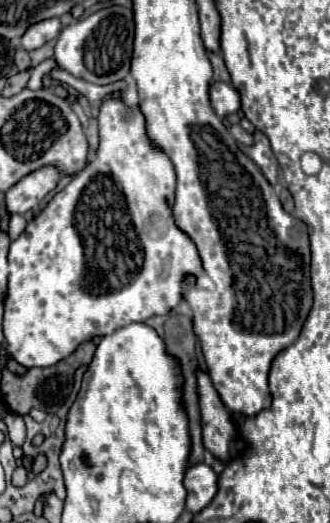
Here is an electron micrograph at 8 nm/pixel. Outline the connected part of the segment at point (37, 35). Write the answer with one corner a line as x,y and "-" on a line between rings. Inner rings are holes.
48,18
48,20
36,22
36,24
32,24
24,32
24,36
22,36
22,48
36,50
36,48
44,46
48,40
52,40
60,30
62,30
60,18

